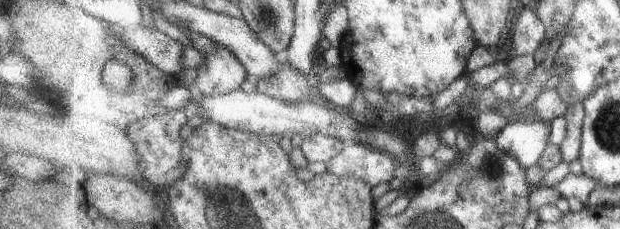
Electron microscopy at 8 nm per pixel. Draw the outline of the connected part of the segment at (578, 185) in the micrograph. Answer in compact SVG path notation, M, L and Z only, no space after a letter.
M568 173L561 182L554 185L552 190L563 195L569 203L570 211L577 212L587 204L592 191L600 186L603 184L586 174Z

